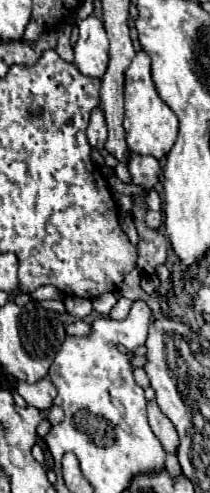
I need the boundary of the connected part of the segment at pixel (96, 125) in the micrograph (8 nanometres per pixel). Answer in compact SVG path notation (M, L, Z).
M95 108L91 112L91 120L87 126L87 140L91 144L91 148L105 148L105 140L107 140L107 124L103 120L103 110Z

